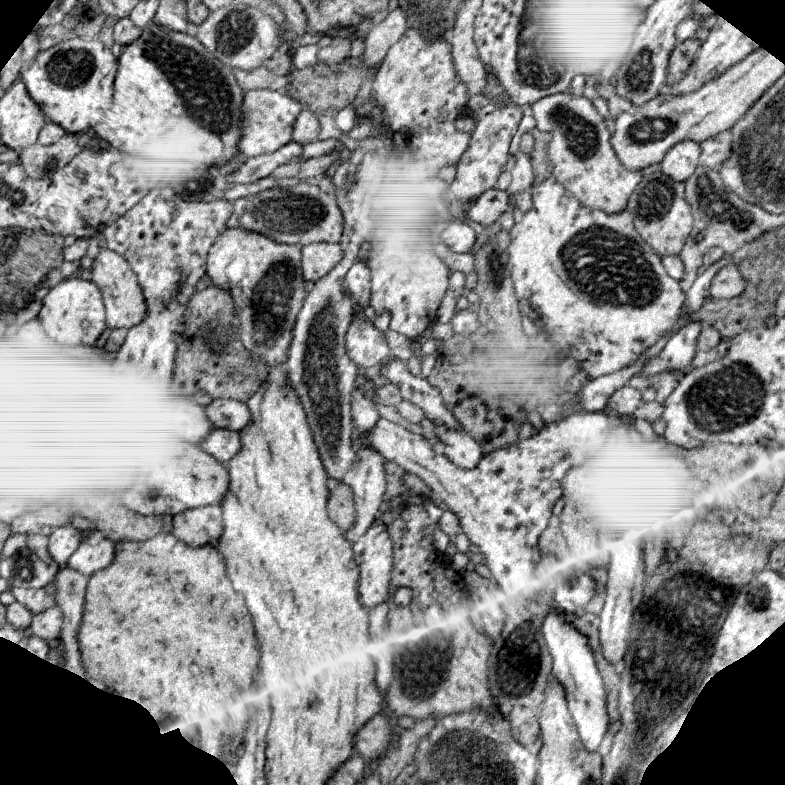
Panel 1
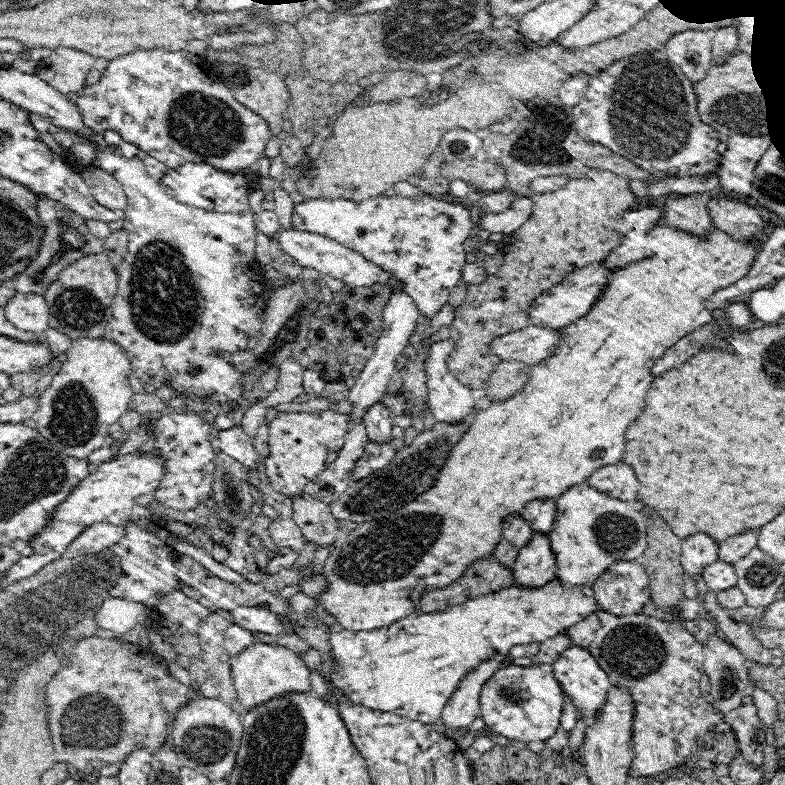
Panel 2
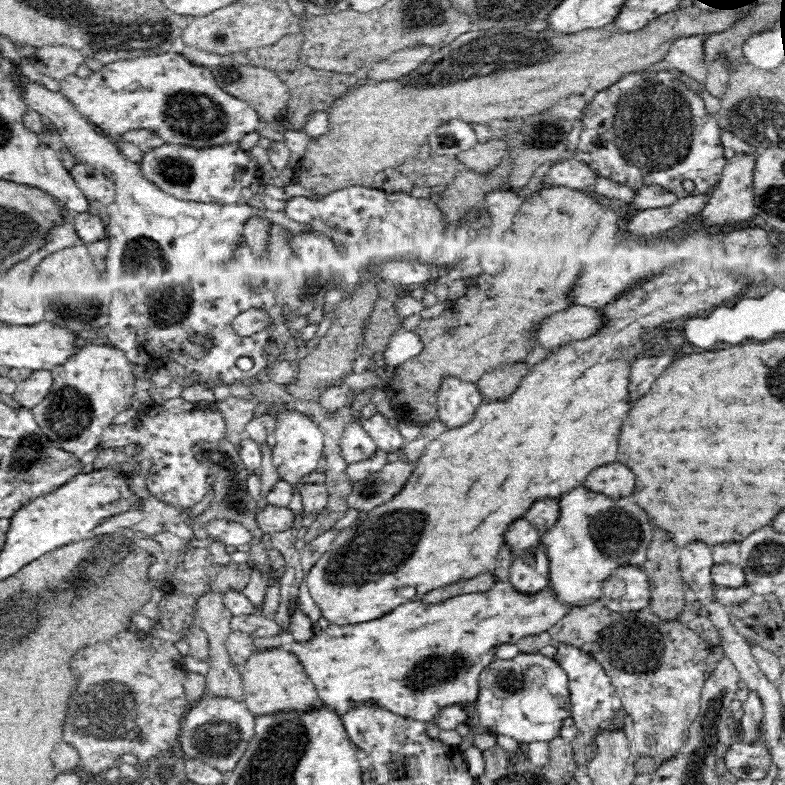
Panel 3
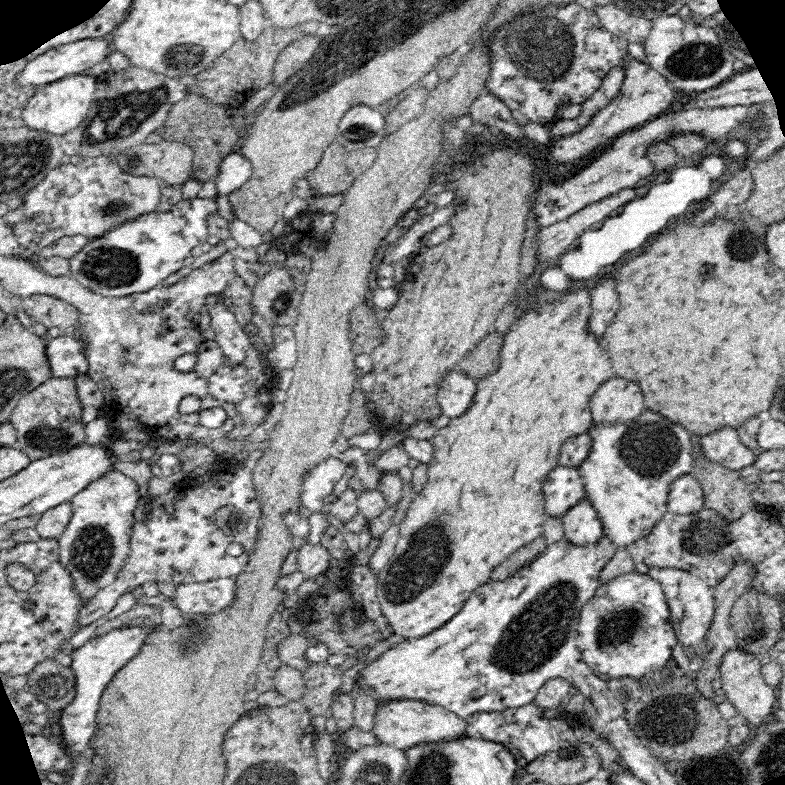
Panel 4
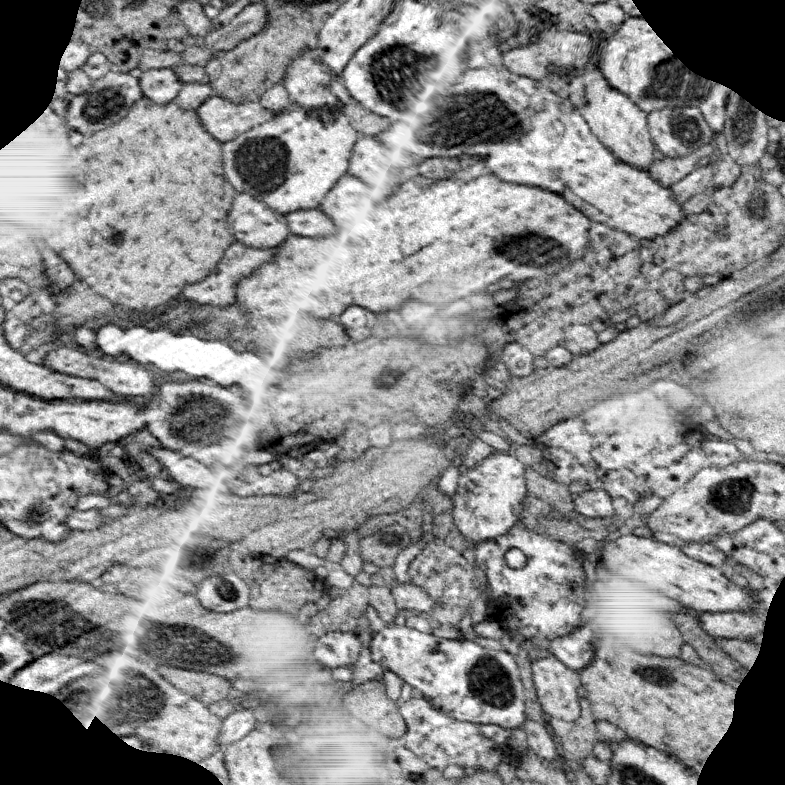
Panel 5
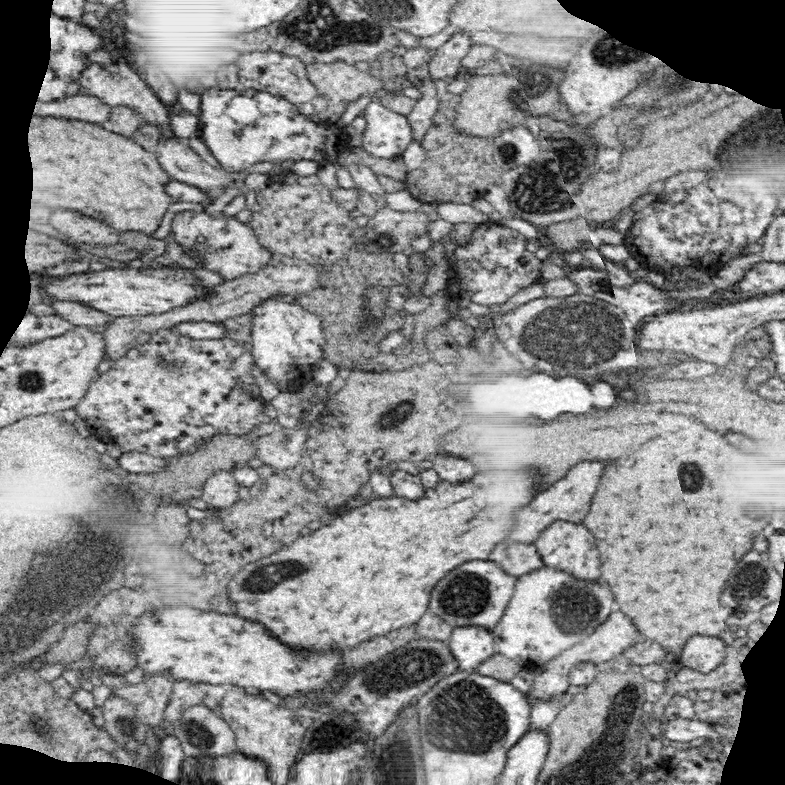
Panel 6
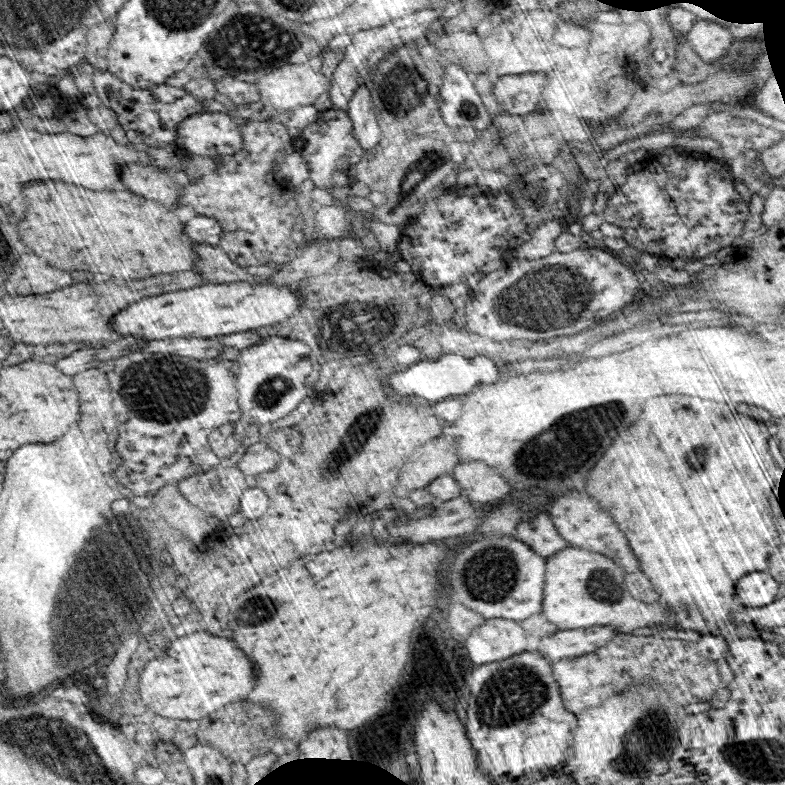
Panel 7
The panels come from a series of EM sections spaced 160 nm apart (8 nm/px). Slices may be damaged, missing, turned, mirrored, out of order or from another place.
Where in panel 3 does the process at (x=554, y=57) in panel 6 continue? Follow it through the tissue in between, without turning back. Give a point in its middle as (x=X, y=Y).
(x=399, y=64)

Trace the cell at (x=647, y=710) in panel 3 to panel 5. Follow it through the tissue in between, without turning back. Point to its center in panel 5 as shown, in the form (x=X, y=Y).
(x=307, y=82)

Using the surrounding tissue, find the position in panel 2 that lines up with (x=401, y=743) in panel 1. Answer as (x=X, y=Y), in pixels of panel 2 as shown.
(x=666, y=170)

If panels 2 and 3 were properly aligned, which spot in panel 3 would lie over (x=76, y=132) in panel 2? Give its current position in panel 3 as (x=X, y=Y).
(x=61, y=124)

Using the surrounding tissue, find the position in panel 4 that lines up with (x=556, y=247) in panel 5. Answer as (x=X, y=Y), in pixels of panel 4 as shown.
(x=387, y=603)

